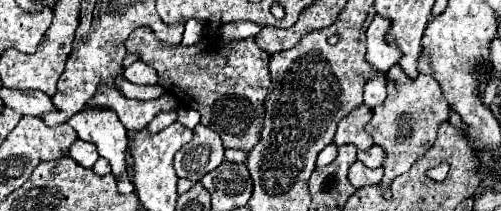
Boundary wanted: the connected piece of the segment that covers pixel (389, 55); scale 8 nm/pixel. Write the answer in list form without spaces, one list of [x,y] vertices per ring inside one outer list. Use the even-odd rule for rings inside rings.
[[[380,16],[380,20],[374,20],[368,26],[368,62],[374,64],[378,70],[382,68],[384,72],[396,64],[402,56],[401,51],[388,42],[388,28],[390,20]]]

